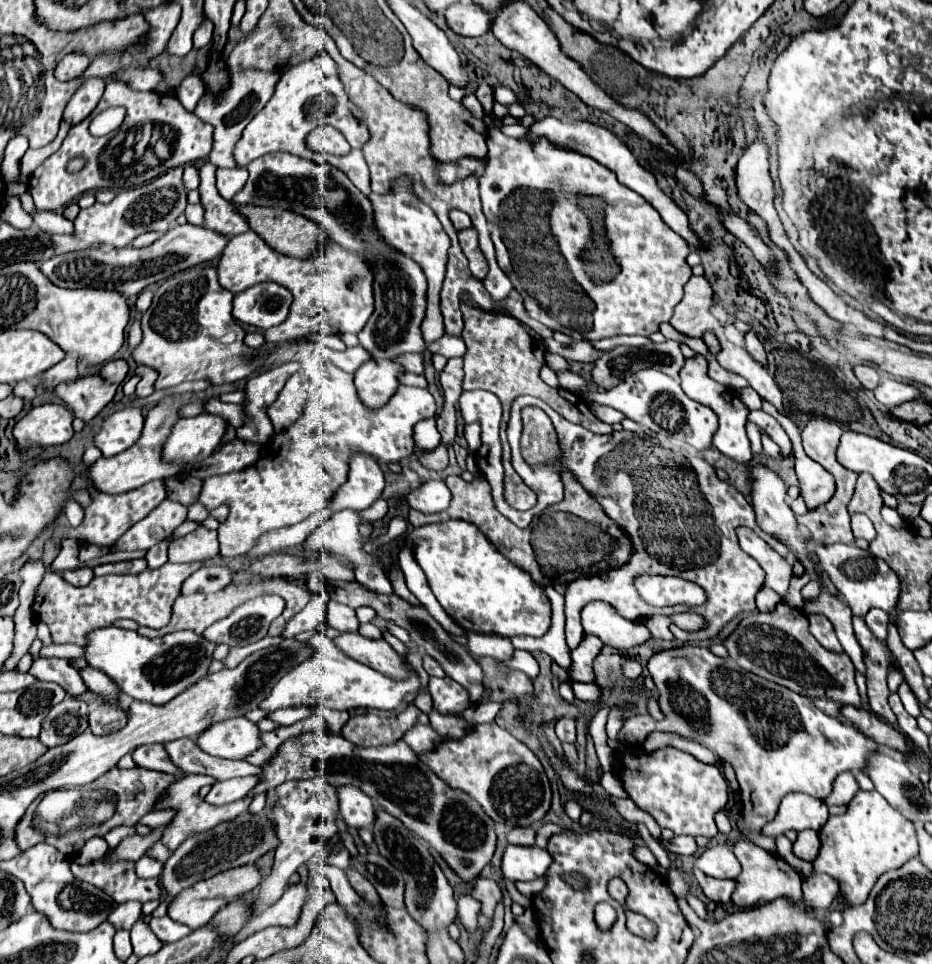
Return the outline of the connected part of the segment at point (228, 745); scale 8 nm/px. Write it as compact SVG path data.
M233 717L229 721L217 721L197 737L197 745L213 755L223 759L243 759L245 755L253 753L259 741L259 729L245 717Z

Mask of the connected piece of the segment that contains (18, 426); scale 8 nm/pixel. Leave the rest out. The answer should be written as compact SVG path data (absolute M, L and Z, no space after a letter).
M39 405L21 417L13 427L13 439L17 451L29 447L51 447L71 439L71 411L63 405Z

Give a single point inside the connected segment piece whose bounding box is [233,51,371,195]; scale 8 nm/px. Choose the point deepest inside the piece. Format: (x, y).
(314, 87)

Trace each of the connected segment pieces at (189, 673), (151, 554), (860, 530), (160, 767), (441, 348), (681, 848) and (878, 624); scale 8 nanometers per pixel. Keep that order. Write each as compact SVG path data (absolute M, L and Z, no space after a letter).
M103 627L87 633L87 643L83 647L85 661L111 677L111 681L121 689L127 683L127 695L137 701L167 703L189 685L207 675L211 663L211 653L215 645L203 635L193 631L175 631L165 637L147 639L137 631L127 631L119 627Z
M173 537L157 543L155 547L151 547L151 549L147 551L145 559L149 561L149 567L151 567L151 569L157 569L157 567L161 567L161 565L167 563L167 547L169 547L171 543L173 543Z
M855 513L855 515L851 517L851 525L853 525L853 535L855 535L855 537L863 537L863 539L867 539L867 541L873 541L873 537L875 537L875 527L873 527L873 523L869 521L869 517L865 517L865 515L861 515L861 513Z
M143 745L141 749L133 749L133 761L139 765L139 767L145 767L145 769L155 769L155 771L163 771L163 773L181 773L171 761L169 761L169 755L165 753L163 745Z
M443 335L439 341L429 343L429 345L427 345L427 349L429 349L431 353L439 353L439 355L443 355L443 357L447 357L447 359L449 359L449 357L463 357L463 355L465 355L467 345L465 345L463 337Z
M673 837L671 843L663 841L665 847L677 855L693 855L697 851L697 843L693 837Z
M871 609L865 615L865 623L869 625L869 629L873 631L873 635L877 639L885 639L887 637L887 625L889 625L889 613L881 611L881 609Z

